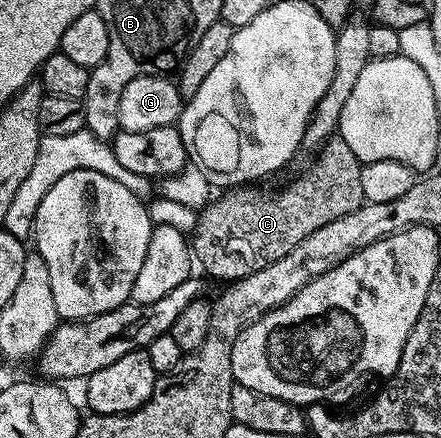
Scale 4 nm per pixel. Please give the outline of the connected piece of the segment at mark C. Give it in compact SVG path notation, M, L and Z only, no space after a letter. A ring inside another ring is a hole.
M335 135L321 149L317 150L314 162L299 175L295 181L287 183L283 189L258 189L257 184L239 185L237 187L227 188L225 191L213 198L203 206L197 214L197 221L192 232L192 257L195 262L202 264L202 269L210 277L215 277L221 283L229 283L238 281L244 275L252 275L252 271L260 271L260 267L268 267L268 263L276 263L276 259L284 259L284 255L288 255L288 251L292 251L292 247L297 247L303 239L308 239L308 235L312 235L312 231L318 230L320 227L325 227L327 223L332 223L332 219L340 219L340 215L348 215L348 211L356 211L364 204L362 196L364 191L360 187L360 175L362 174L363 164L356 159L356 155L352 155L352 147L348 147L348 143L344 143L344 139L340 135Z

